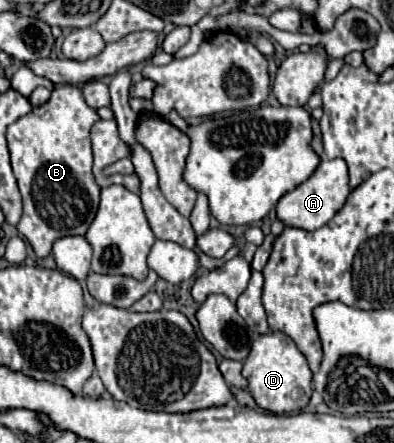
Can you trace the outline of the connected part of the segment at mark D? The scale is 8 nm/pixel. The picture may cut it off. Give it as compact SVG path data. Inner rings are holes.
M265 333L253 341L251 353L243 365L243 377L249 383L247 391L253 395L255 403L271 413L301 411L309 403L313 391L313 373L307 365L305 355L283 333Z

